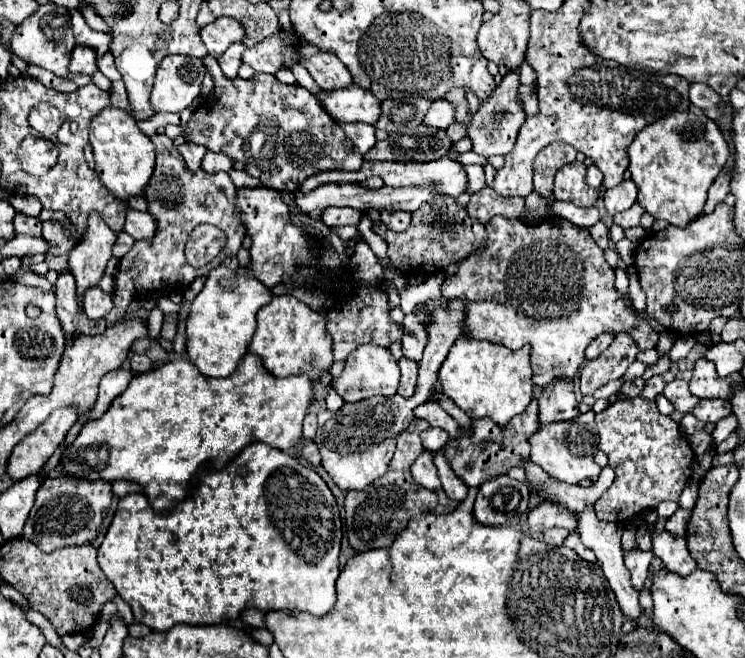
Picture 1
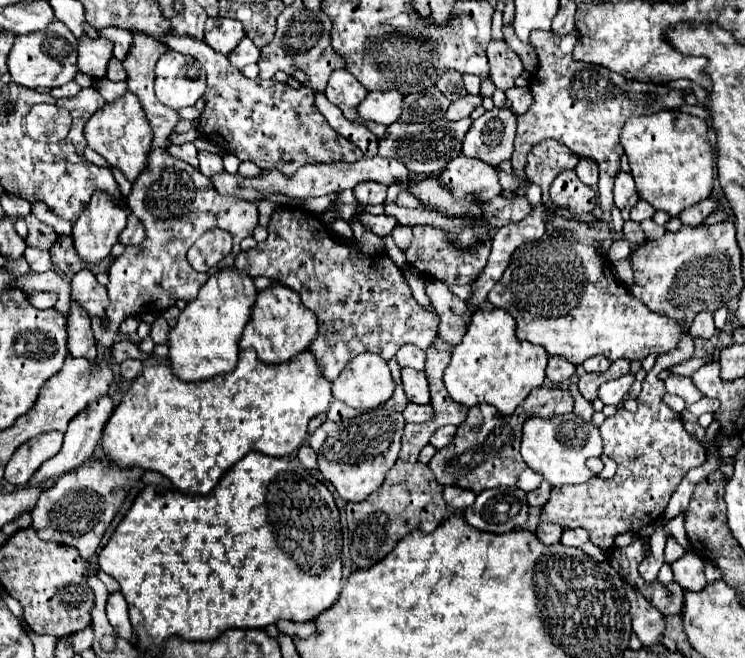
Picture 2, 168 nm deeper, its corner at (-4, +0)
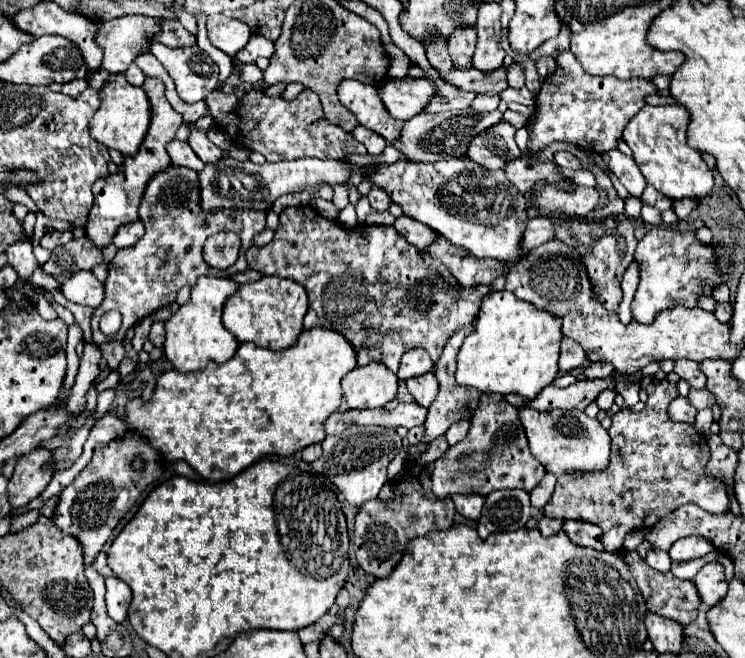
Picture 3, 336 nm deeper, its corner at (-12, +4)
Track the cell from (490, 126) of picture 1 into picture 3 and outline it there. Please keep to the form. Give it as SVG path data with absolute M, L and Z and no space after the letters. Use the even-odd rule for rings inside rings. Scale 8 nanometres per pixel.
M500 122L486 132L478 134L468 146L468 158L478 162L484 168L498 170L508 162L520 158L520 150L514 142L516 128L508 122Z

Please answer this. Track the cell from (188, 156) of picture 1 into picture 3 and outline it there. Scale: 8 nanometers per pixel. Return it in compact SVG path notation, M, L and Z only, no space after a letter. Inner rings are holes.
M172 140L168 144L168 156L172 158L174 166L184 166L184 168L190 168L196 172L204 170L204 162L194 154L194 150L188 146L188 142Z

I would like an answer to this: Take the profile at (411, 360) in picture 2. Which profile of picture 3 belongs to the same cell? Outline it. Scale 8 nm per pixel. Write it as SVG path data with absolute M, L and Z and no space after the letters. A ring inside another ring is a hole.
M412 348L412 350L404 352L404 356L402 356L398 378L406 380L406 378L422 376L424 372L430 372L430 370L432 370L430 356L422 348Z

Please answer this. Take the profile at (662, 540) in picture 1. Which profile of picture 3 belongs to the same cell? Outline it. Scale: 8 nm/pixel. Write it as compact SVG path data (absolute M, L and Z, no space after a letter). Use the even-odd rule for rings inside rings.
M708 562L700 568L700 572L694 578L694 584L700 592L700 598L706 606L714 606L720 602L728 590L728 582L724 578L724 566L720 562Z

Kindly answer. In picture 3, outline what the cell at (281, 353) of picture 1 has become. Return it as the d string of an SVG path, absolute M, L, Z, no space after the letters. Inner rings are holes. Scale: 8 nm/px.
M262 276L256 282L238 286L236 294L228 298L222 324L234 334L238 342L252 342L268 350L286 350L294 346L298 334L304 330L302 318L308 310L308 296L304 286L290 278L280 276Z

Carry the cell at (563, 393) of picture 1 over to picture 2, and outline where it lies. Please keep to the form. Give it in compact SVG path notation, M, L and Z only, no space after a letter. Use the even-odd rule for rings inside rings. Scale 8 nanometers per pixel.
M554 356L550 358L548 362L548 368L546 368L546 376L550 382L554 384L568 384L574 376L574 364L570 364L566 358L560 358L560 356Z

